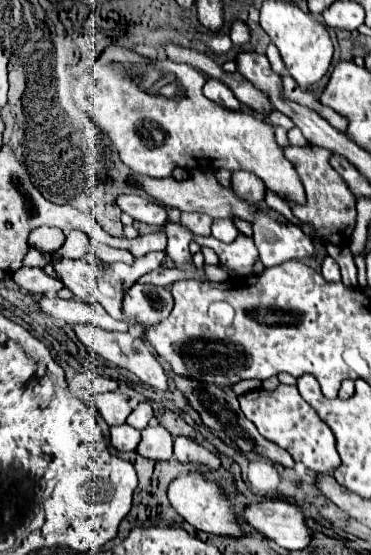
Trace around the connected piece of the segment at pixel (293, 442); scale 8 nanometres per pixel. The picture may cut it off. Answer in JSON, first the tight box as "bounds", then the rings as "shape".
{"bounds":[238,385,340,473],"shape":[[[278,385],[274,391],[256,389],[238,397],[242,413],[258,427],[260,435],[278,447],[286,449],[294,461],[302,461],[316,473],[334,471],[340,465],[336,451],[336,437],[332,429],[318,417],[318,413],[300,397],[294,385]]]}

